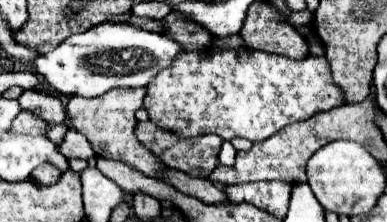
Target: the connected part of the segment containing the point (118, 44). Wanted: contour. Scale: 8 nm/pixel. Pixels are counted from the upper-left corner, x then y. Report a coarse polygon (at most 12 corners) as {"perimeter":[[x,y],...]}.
{"perimeter":[[104,22],[34,60],[58,92],[146,86],[182,48]]}

